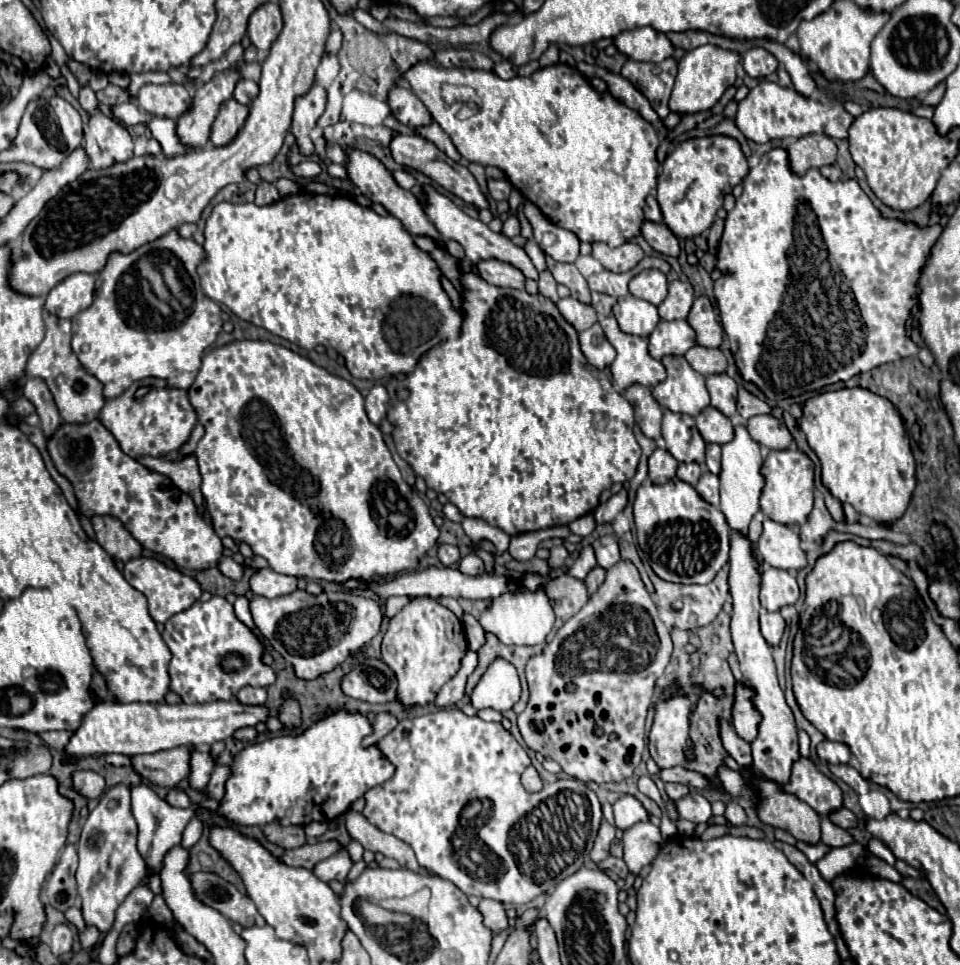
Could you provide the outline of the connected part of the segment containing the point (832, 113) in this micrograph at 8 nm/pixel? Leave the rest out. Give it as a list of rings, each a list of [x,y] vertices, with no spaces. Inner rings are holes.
[[[759,82],[749,90],[747,98],[739,102],[735,124],[737,128],[753,142],[769,142],[775,138],[797,140],[807,134],[827,134],[831,138],[847,138],[847,130],[853,122],[853,116],[841,106],[833,102],[821,102],[813,98],[805,98],[795,88],[783,88],[775,82]]]

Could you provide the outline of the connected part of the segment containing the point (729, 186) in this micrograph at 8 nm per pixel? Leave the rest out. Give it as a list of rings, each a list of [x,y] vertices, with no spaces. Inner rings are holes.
[[[729,136],[691,138],[681,142],[671,154],[667,154],[659,174],[657,202],[661,206],[663,224],[679,240],[699,236],[711,226],[717,210],[723,206],[723,196],[729,194],[747,172],[747,158],[743,156],[739,142]]]

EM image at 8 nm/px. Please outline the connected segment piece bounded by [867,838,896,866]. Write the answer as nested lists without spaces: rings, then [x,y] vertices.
[[[872,838],[871,840],[873,841],[870,841],[867,845],[868,850],[877,858],[885,860],[885,862],[894,866],[896,858],[891,850],[889,850],[889,848],[887,848],[887,846],[885,846],[885,844],[883,844],[877,838]]]

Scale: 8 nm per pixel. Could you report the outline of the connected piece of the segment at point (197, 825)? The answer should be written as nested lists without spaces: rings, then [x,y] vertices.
[[[193,818],[193,820],[187,824],[187,828],[183,830],[183,836],[181,836],[181,846],[183,846],[183,848],[191,848],[191,846],[199,840],[201,830],[203,830],[203,824],[201,824],[199,820],[195,820],[195,818]]]

